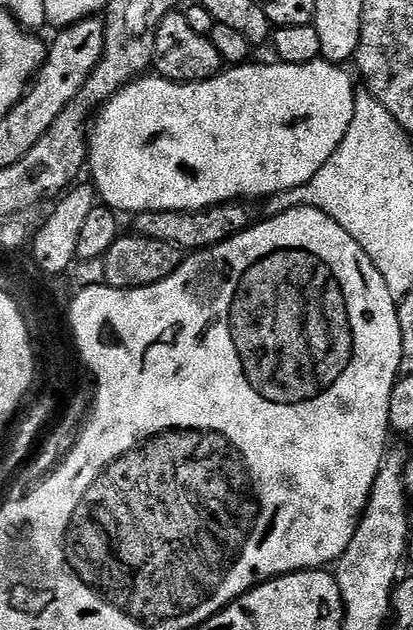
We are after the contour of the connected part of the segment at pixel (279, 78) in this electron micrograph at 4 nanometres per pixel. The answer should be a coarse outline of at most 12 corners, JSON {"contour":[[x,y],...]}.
{"contour":[[325,60],[142,76],[88,174],[130,216],[300,188],[356,85]]}

